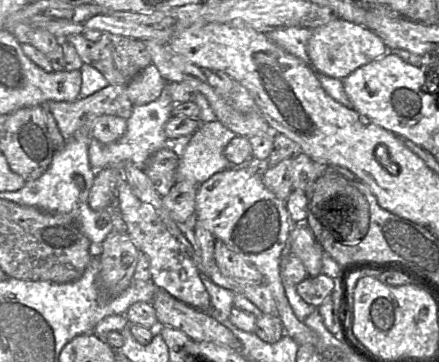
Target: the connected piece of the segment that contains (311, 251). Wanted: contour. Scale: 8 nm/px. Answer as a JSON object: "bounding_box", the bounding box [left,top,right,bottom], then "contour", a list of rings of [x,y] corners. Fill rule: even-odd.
{"bounding_box":[289,224,324,277],"contour":[[[295,224],[289,234],[289,250],[301,259],[309,277],[322,274],[324,249],[312,230],[305,224]]]}

